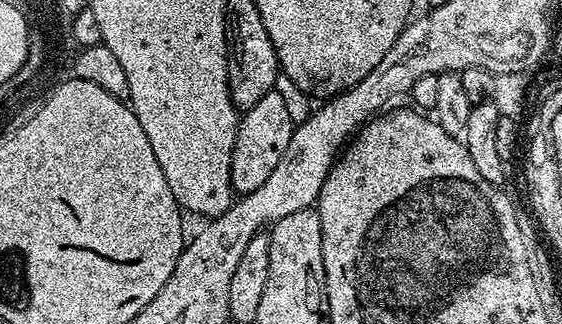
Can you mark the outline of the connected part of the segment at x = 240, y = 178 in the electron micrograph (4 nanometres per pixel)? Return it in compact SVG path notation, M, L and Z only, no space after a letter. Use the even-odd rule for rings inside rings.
M276 90L266 93L258 105L239 116L234 141L234 153L230 157L230 181L237 196L249 195L254 189L262 189L266 177L274 173L286 145L290 145L294 124L286 101Z

